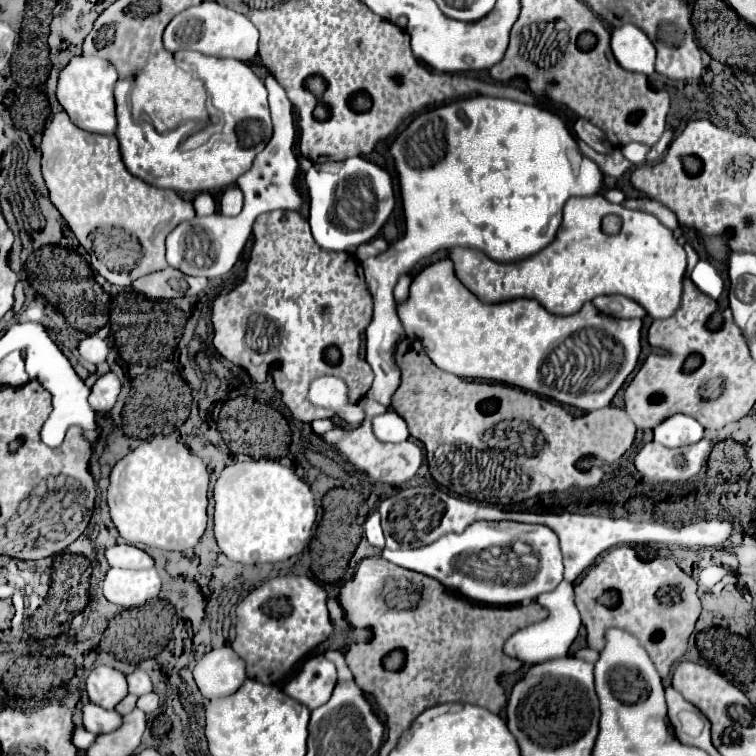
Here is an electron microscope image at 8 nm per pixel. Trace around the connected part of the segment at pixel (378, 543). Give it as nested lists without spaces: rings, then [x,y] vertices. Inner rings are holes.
[[[374,511],[368,515],[368,519],[364,521],[364,535],[370,541],[370,545],[374,547],[384,547],[384,535],[382,535],[382,527],[380,527],[380,513]]]

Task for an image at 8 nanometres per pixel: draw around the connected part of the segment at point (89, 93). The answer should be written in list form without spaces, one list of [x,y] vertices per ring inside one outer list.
[[[80,55],[80,57],[74,57],[62,69],[58,77],[56,97],[76,127],[84,131],[100,133],[100,135],[114,135],[116,113],[114,113],[114,93],[112,91],[114,91],[116,81],[118,81],[118,73],[108,61],[100,57]]]

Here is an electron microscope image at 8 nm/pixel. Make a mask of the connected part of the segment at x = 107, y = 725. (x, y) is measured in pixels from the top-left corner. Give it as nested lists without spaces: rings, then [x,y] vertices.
[[[94,703],[84,705],[84,727],[94,735],[112,733],[112,729],[120,727],[120,721],[122,721],[122,715],[118,715],[116,711],[102,709]]]

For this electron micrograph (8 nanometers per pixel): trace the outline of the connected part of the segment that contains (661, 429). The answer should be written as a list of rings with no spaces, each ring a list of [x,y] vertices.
[[[672,415],[654,429],[654,439],[664,447],[684,447],[704,437],[704,427],[688,415]]]

